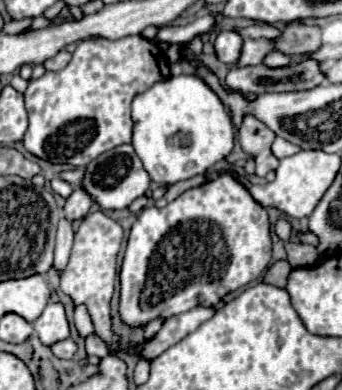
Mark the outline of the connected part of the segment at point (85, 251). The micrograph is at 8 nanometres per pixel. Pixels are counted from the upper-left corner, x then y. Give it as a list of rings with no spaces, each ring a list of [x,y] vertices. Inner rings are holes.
[[[103,212],[87,214],[75,232],[75,244],[71,252],[71,260],[61,276],[61,292],[67,294],[75,306],[85,304],[89,316],[95,326],[95,334],[105,342],[109,350],[119,350],[119,336],[113,332],[111,324],[111,296],[115,290],[115,274],[117,274],[117,252],[121,246],[123,230],[121,226],[105,216]]]

